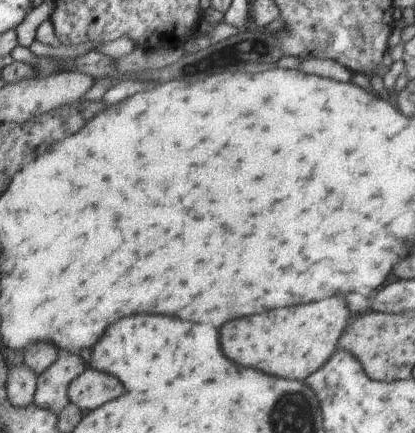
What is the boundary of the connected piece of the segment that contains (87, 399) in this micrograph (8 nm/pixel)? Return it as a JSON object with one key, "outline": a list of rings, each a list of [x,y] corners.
{"outline":[[[92,368],[82,373],[69,388],[69,399],[84,412],[93,411],[122,394],[124,384],[116,376]]]}

